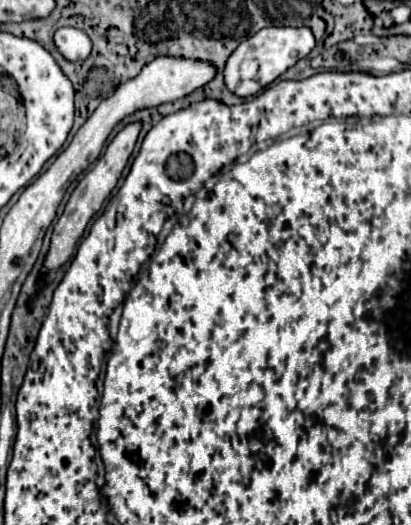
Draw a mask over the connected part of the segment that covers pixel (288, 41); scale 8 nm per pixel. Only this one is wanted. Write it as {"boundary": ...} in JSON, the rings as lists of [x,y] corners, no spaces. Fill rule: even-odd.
{"boundary":[[[267,27],[255,33],[251,39],[243,41],[233,55],[227,59],[223,69],[225,85],[241,97],[255,95],[269,83],[273,83],[279,75],[283,75],[289,67],[293,67],[299,59],[307,57],[315,47],[315,37],[307,27]]]}

